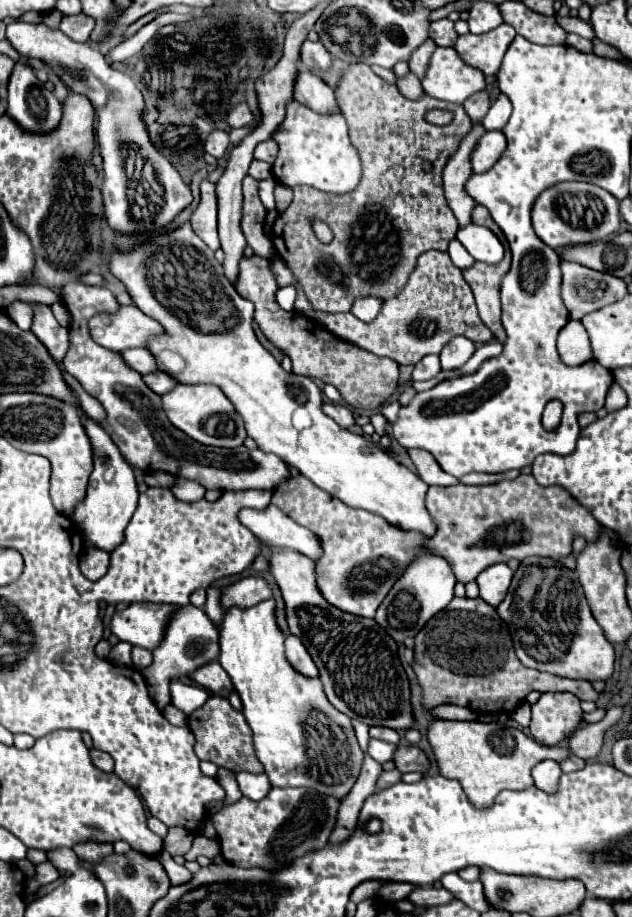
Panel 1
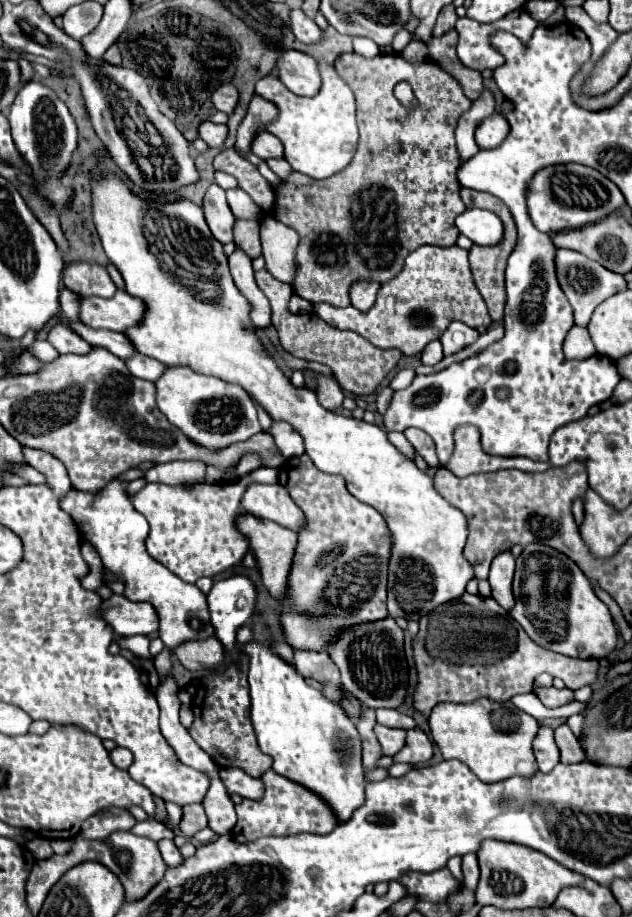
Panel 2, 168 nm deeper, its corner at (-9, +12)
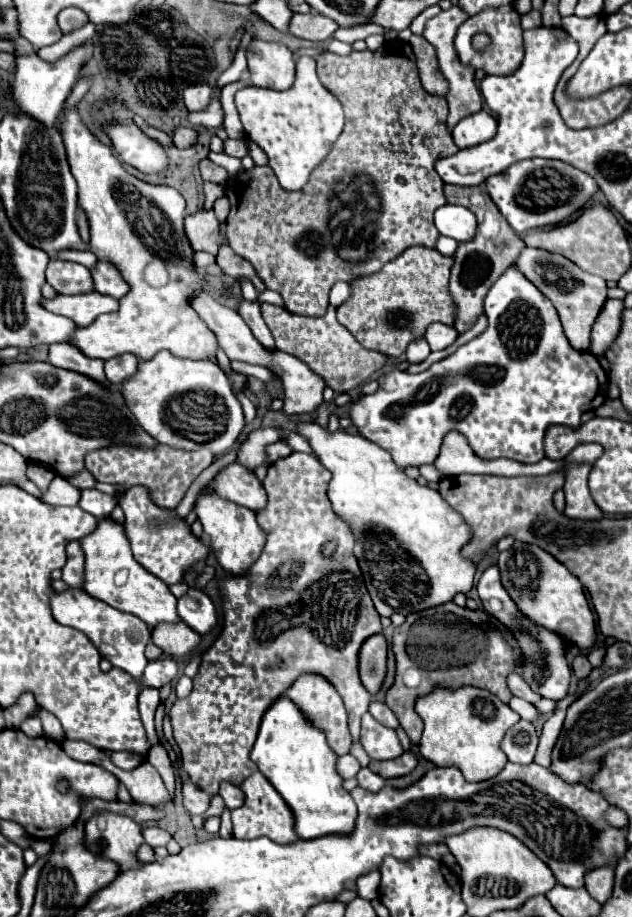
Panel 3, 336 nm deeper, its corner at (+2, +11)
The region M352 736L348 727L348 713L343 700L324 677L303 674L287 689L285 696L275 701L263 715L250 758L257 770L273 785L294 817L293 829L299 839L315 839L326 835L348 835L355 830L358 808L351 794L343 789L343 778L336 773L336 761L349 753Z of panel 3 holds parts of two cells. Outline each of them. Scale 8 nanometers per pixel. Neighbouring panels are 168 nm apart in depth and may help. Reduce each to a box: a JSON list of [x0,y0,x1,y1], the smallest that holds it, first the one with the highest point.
[[285,674,352,757],[250,696,358,839]]

